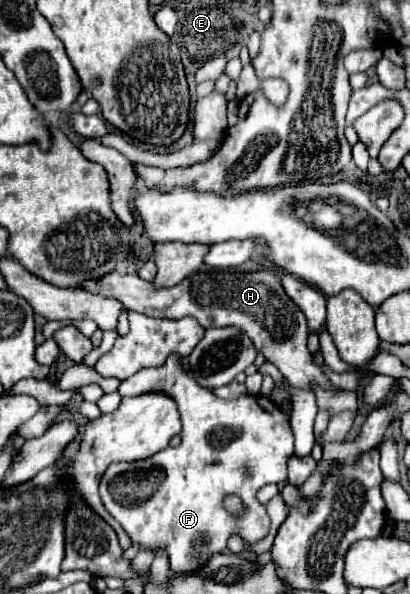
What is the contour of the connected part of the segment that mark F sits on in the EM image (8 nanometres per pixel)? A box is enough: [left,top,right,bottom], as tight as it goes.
[99,356,293,574]

